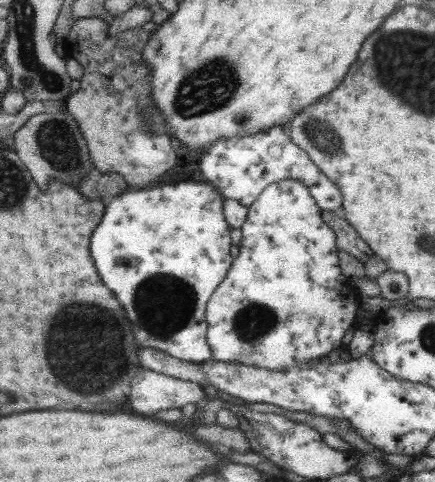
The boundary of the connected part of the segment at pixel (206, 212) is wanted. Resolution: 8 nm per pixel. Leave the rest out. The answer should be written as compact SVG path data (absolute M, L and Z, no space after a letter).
M178 179L175 184L150 190L129 189L113 198L93 230L90 254L102 282L124 306L132 334L144 348L154 348L189 363L212 359L207 343L206 307L212 292L232 265L230 231L223 213L224 196L212 184Z

